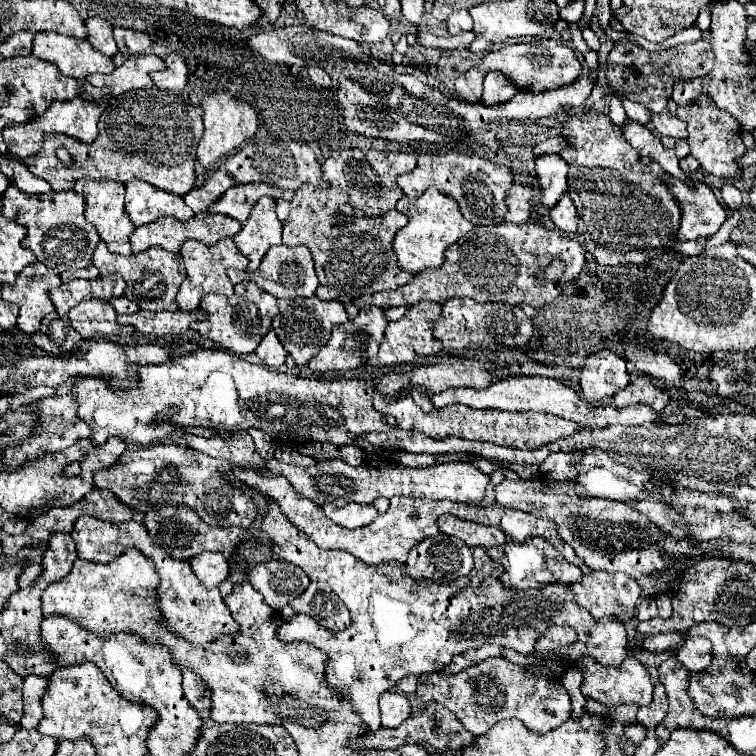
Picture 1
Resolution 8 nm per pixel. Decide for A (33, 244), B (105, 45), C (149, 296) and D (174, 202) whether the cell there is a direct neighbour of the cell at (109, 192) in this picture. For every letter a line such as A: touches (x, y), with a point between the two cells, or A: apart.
A: touches (84, 213)
B: apart
C: touches (113, 252)
D: touches (125, 209)

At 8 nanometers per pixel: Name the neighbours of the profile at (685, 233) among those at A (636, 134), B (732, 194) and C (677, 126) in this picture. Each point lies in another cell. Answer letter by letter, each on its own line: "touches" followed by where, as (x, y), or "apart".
A: touches (676, 176)
B: touches (724, 205)
C: apart

